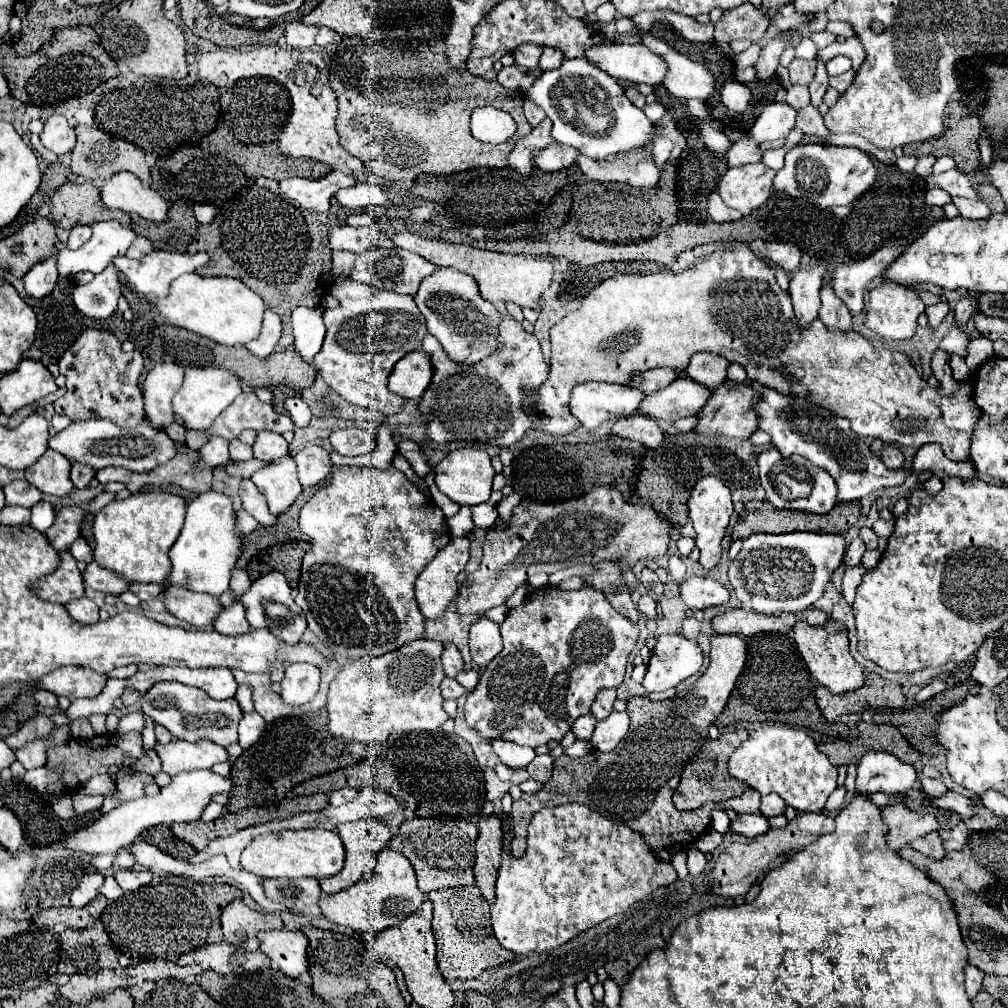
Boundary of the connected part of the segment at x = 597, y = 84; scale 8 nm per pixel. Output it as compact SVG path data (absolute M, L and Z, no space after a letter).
M588 58L562 60L562 66L542 72L526 90L526 98L540 106L552 120L552 138L564 146L576 148L592 160L624 156L638 148L652 148L654 138L662 138L662 128L636 108L624 94L614 76L596 68Z

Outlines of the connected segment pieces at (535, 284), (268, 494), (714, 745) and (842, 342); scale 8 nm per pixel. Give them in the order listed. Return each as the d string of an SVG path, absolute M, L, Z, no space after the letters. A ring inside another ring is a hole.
M402 232L392 238L392 242L398 248L410 250L420 254L422 258L434 262L436 266L454 266L464 274L470 274L476 278L480 294L484 300L496 304L496 302L514 302L520 308L532 308L540 310L542 294L552 286L552 272L554 264L550 256L530 256L530 254L506 254L506 252L490 252L480 250L466 244L454 244L446 240L428 240L418 234Z
M284 456L276 462L278 464L270 464L254 472L252 482L264 494L270 512L278 516L294 504L302 492L302 486L296 478L296 464L290 456Z
M726 732L718 740L708 740L704 748L700 748L700 752L686 764L682 772L682 780L676 788L674 804L678 810L696 810L706 802L722 802L740 796L748 788L746 784L728 784L732 780L728 772L728 760L744 740L748 740L748 732Z
M732 242L732 244L712 244L712 248L706 246L704 250L704 258L696 260L694 266L690 268L682 268L682 260L678 260L674 266L666 266L662 272L656 272L656 276L612 276L612 280L584 280L586 288L574 288L574 292L570 294L570 300L576 300L578 304L578 312L566 314L552 330L550 330L550 342L552 342L552 358L550 358L550 378L546 380L544 386L538 388L536 392L536 406L540 412L544 412L548 418L538 422L538 430L548 432L548 434L568 434L572 430L576 430L580 426L580 422L570 414L568 408L568 400L570 400L570 390L584 380L602 380L602 382L616 382L616 384L626 384L628 376L632 372L644 372L650 368L660 368L660 366L668 366L668 368L676 368L676 370L686 370L688 360L692 354L708 350L708 352L716 352L720 356L726 356L726 360L730 362L738 362L746 368L748 372L748 380L758 380L764 386L776 388L780 392L788 392L788 394L796 394L796 396L808 396L810 400L816 400L818 404L824 404L828 408L832 408L832 412L836 412L838 416L844 416L850 420L852 428L856 434L866 436L866 438L878 438L882 442L894 442L898 446L924 446L928 442L936 442L942 446L944 454L952 460L968 460L970 458L970 444L972 444L972 434L982 418L980 408L976 406L976 402L972 400L972 392L970 392L970 384L968 382L958 382L952 376L952 370L948 366L950 356L944 350L936 350L932 356L932 372L939 380L938 388L932 388L928 382L924 382L924 378L914 370L914 366L910 364L910 358L904 356L902 352L890 350L884 344L878 344L878 348L866 340L862 334L858 332L848 332L850 336L832 336L832 332L828 332L828 328L824 328L824 324L820 324L820 320L816 320L816 324L812 324L812 328L808 328L808 332L804 332L804 328L796 328L794 320L792 320L792 302L790 296L786 296L786 292L780 290L780 286L776 284L774 278L774 270L768 268L744 242ZM720 280L742 280L742 282L732 282L732 284L720 284Z

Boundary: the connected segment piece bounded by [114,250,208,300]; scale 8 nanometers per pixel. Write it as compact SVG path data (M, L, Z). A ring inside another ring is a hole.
M152 250L150 254L146 254L144 258L140 260L130 260L126 256L118 256L114 260L114 266L118 266L118 270L122 272L122 276L126 278L128 286L146 296L146 298L158 298L158 296L166 296L168 294L168 286L174 278L178 278L180 274L186 274L186 272L194 272L198 270L200 266L206 266L208 264L208 254L206 252L198 252L198 254L180 254L180 252L166 252L166 250Z

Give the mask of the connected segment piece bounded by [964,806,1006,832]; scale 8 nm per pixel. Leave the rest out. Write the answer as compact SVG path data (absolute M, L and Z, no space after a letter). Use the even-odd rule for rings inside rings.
M984 806L978 808L978 812L976 812L974 818L964 820L964 824L966 824L970 830L974 830L974 832L978 832L978 830L1004 830L1004 828L1006 828L1004 822L1006 822L1004 818L994 816L994 814L992 814L988 808L984 808Z

